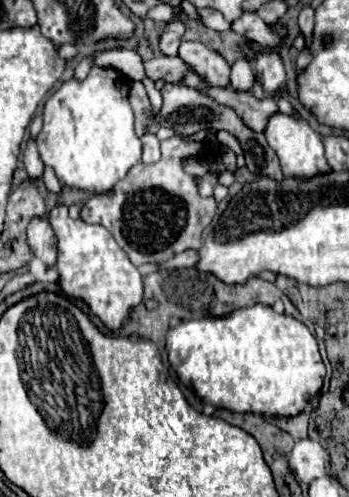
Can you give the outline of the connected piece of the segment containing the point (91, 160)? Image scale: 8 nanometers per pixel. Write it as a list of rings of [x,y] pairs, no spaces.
[[[91,68],[85,80],[77,82],[71,78],[47,100],[43,114],[43,130],[37,136],[37,148],[43,164],[55,170],[55,176],[61,184],[73,190],[89,190],[97,194],[113,192],[115,184],[123,180],[129,170],[141,160],[141,140],[133,130],[133,110],[129,106],[127,94],[129,80],[121,72],[107,68]]]

